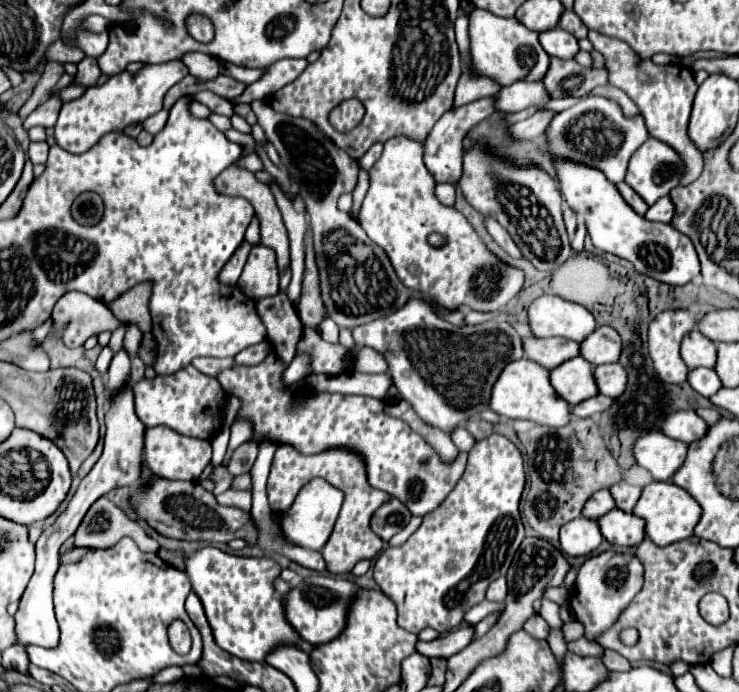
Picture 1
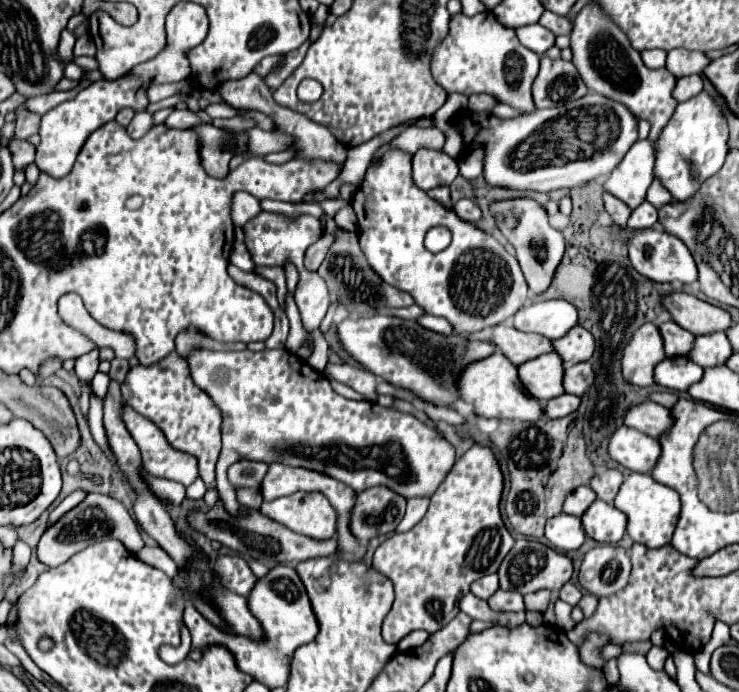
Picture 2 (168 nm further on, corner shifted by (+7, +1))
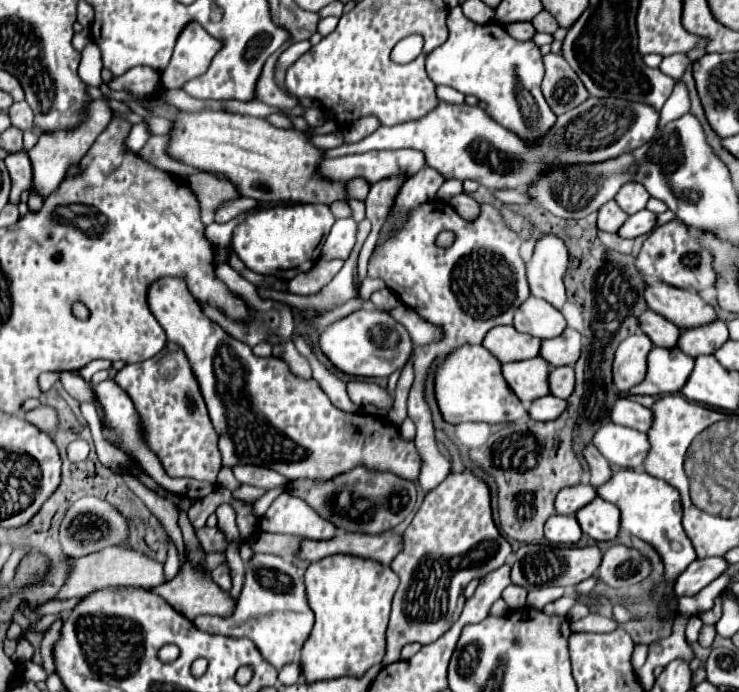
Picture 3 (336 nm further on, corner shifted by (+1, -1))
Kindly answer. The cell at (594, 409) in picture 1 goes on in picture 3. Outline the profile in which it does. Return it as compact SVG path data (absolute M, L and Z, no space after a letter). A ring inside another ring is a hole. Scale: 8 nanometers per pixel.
M544 396L544 398L538 398L532 402L532 406L528 408L528 414L532 420L554 420L566 408L568 408L566 400L554 398L554 396Z

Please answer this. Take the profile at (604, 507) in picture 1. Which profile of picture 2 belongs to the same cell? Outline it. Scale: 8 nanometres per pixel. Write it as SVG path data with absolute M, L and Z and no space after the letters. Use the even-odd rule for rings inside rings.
M580 486L574 492L570 492L564 500L562 512L570 514L570 516L582 516L582 512L586 512L586 508L596 500L596 494L592 492L590 486Z

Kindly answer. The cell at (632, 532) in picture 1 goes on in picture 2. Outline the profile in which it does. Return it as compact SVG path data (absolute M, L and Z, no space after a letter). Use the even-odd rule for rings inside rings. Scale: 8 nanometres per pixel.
M596 498L596 504L582 514L582 526L592 540L616 544L626 532L626 516L612 504Z

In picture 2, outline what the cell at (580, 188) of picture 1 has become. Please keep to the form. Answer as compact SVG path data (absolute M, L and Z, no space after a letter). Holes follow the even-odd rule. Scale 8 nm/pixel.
M646 228L636 232L630 240L628 240L628 252L630 252L630 260L632 266L648 276L654 282L682 282L682 284L692 284L698 278L696 272L696 262L690 254L690 250L684 246L684 242L664 230L656 230L656 228Z

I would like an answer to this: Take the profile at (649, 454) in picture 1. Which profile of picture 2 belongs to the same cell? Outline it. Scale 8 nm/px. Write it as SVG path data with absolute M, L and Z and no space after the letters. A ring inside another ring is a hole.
M620 426L608 440L608 456L632 472L648 474L660 456L660 442L644 432Z

